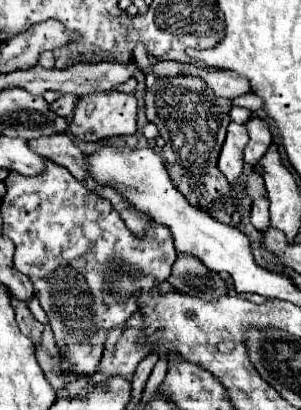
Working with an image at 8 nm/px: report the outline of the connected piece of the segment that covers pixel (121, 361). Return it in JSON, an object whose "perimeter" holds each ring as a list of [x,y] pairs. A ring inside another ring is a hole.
{"perimeter":[[[134,313],[124,329],[114,329],[104,345],[104,357],[94,373],[94,383],[102,383],[110,375],[122,375],[126,379],[132,377],[136,365],[148,355],[150,343],[140,341],[140,333],[144,333],[142,313]]]}

